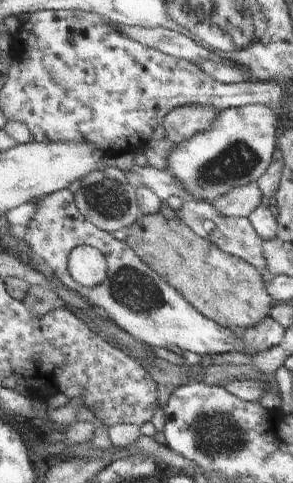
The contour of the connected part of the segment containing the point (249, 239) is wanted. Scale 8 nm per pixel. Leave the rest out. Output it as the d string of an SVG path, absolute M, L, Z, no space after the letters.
M183 201L180 209L175 211L175 216L180 219L188 229L192 229L195 234L210 240L218 249L224 251L224 253L239 257L242 261L248 263L248 265L252 265L254 269L258 270L264 283L268 283L268 281L272 279L272 275L268 273L266 263L264 263L261 255L260 243L262 243L262 240L256 235L247 218L222 217L222 215L212 207L212 204L206 202L192 203L192 201Z

